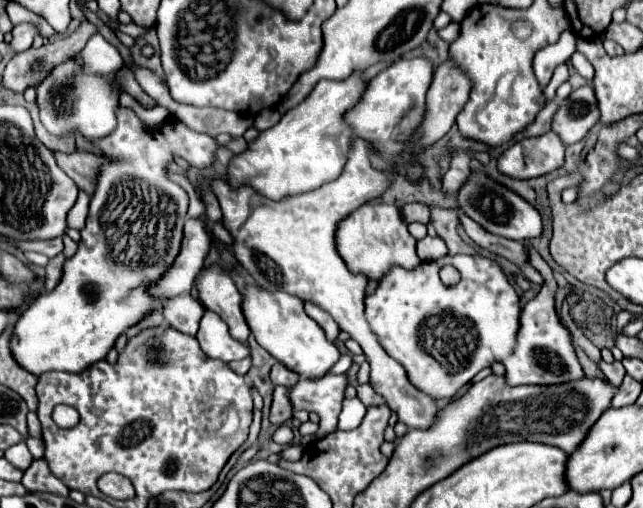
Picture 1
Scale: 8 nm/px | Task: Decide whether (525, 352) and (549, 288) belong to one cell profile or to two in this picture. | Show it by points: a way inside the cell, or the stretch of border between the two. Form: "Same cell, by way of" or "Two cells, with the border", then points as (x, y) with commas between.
Same cell, by way of (529, 325)

